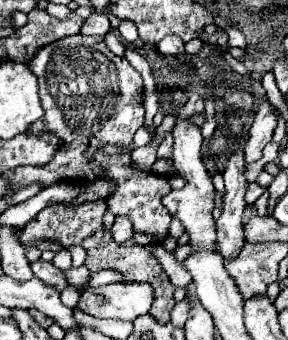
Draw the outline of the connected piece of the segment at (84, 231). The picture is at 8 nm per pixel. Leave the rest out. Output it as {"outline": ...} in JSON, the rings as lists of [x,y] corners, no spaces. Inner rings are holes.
{"outline":[[[98,200],[98,202],[88,202],[76,208],[64,206],[64,204],[54,204],[44,208],[24,230],[22,236],[22,244],[26,246],[28,240],[32,238],[50,238],[50,240],[60,240],[64,248],[70,246],[82,246],[86,250],[86,268],[90,272],[98,272],[98,270],[116,270],[122,274],[122,282],[148,282],[154,288],[154,302],[152,302],[152,310],[148,312],[158,324],[168,324],[170,322],[170,312],[174,306],[174,288],[168,280],[162,280],[162,266],[160,262],[152,256],[152,252],[146,246],[136,244],[134,240],[128,240],[124,244],[118,244],[112,234],[104,228],[102,224],[102,216],[106,212],[106,202]]]}

